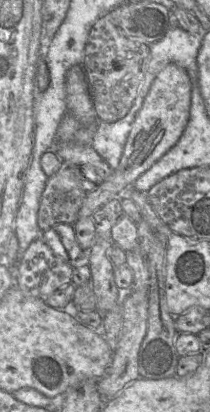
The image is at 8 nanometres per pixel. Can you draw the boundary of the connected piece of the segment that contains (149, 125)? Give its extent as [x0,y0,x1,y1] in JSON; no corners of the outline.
[78,63,192,218]

